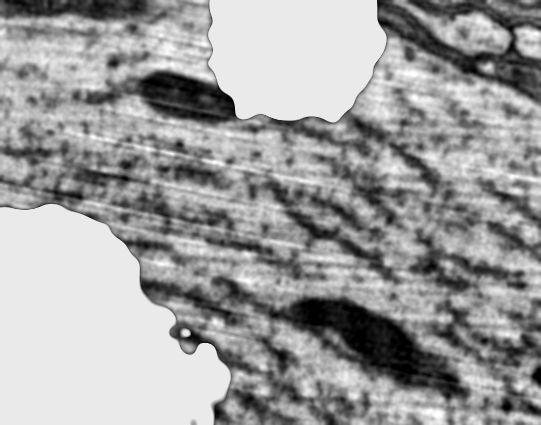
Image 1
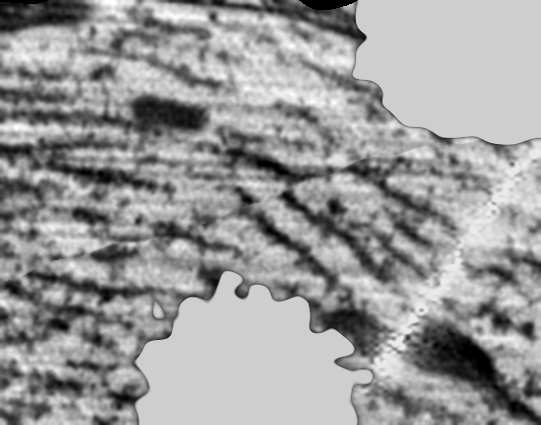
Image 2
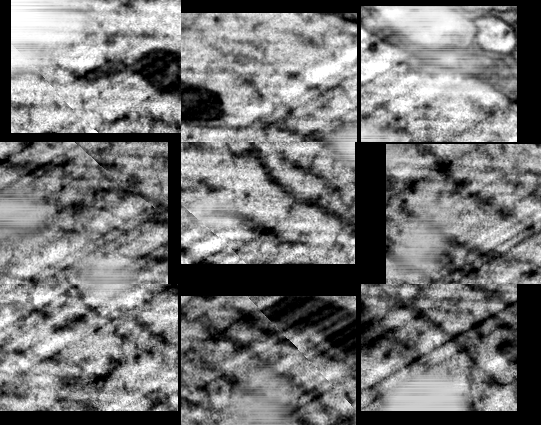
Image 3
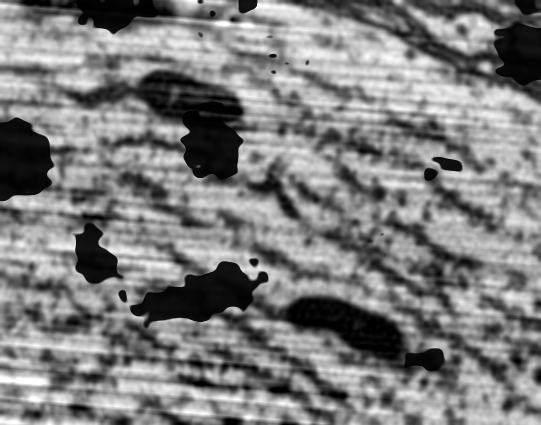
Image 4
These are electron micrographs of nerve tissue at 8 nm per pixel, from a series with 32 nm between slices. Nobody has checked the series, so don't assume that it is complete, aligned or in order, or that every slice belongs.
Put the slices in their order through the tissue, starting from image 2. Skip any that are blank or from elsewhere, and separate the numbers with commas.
2, 1, 3, 4

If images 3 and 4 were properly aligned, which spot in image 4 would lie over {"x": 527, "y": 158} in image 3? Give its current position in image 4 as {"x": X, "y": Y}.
{"x": 515, "y": 170}

